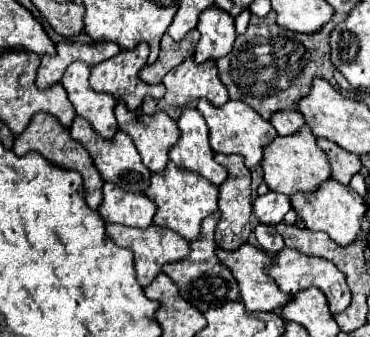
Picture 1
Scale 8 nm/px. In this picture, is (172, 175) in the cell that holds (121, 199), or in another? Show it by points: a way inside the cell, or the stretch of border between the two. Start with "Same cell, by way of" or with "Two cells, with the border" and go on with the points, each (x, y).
Two cells, with the border (145, 193), (145, 196), (153, 200), (153, 202), (155, 202), (156, 204), (156, 212), (155, 216), (153, 216), (153, 223)

